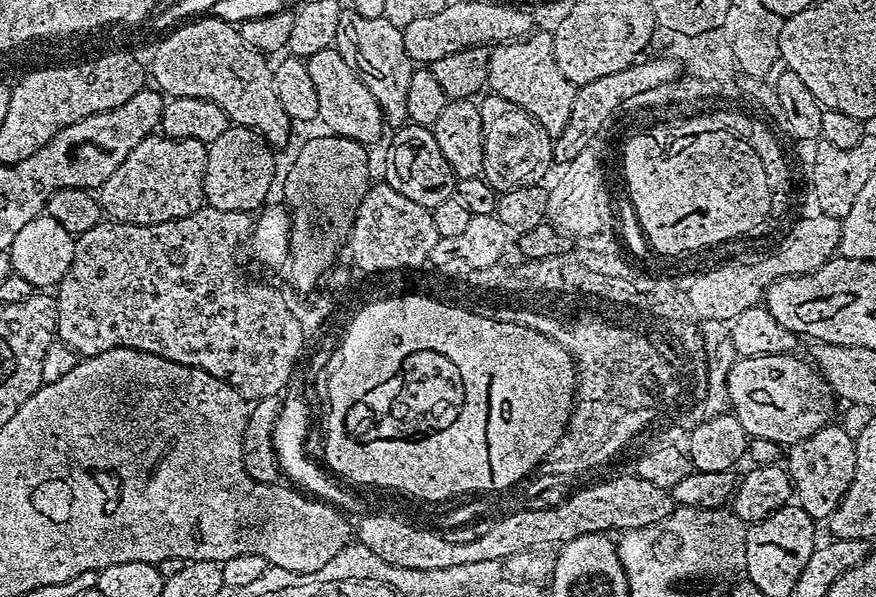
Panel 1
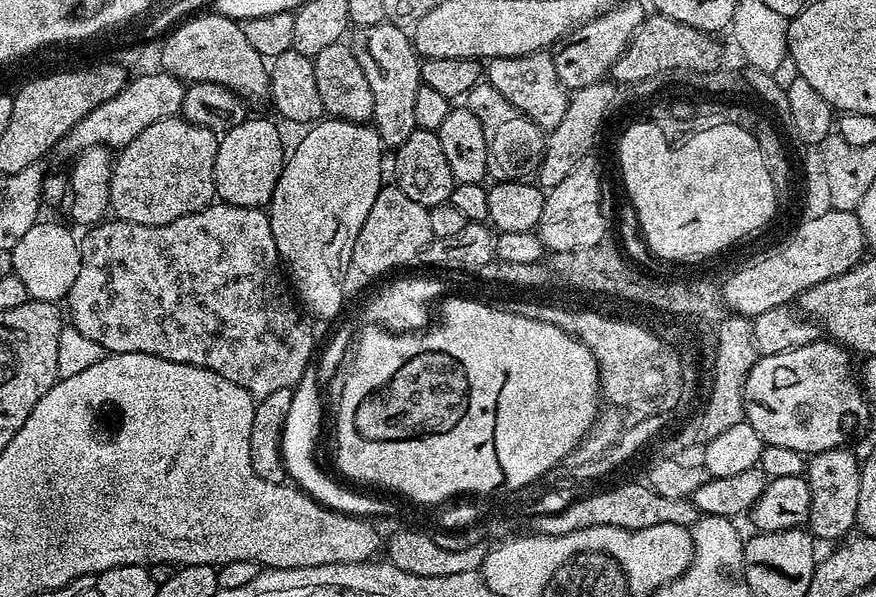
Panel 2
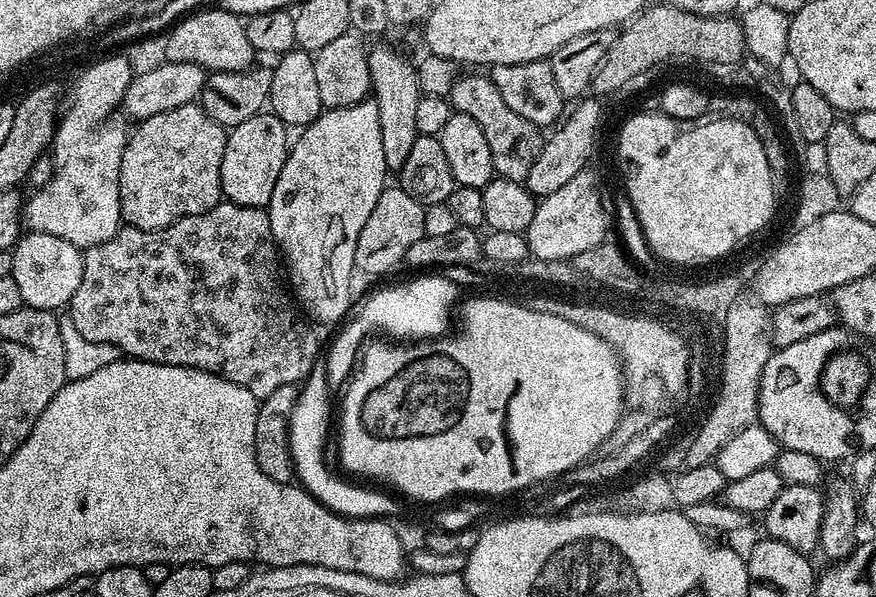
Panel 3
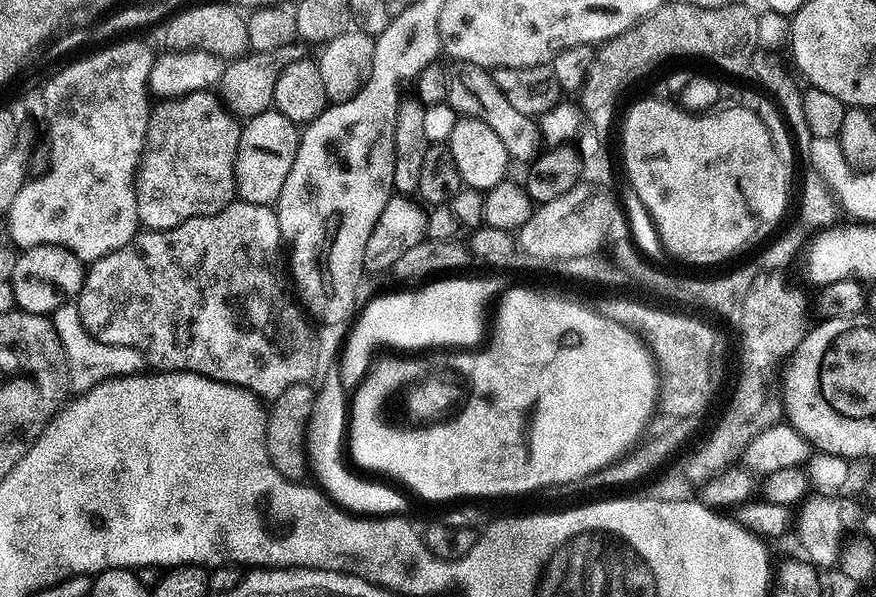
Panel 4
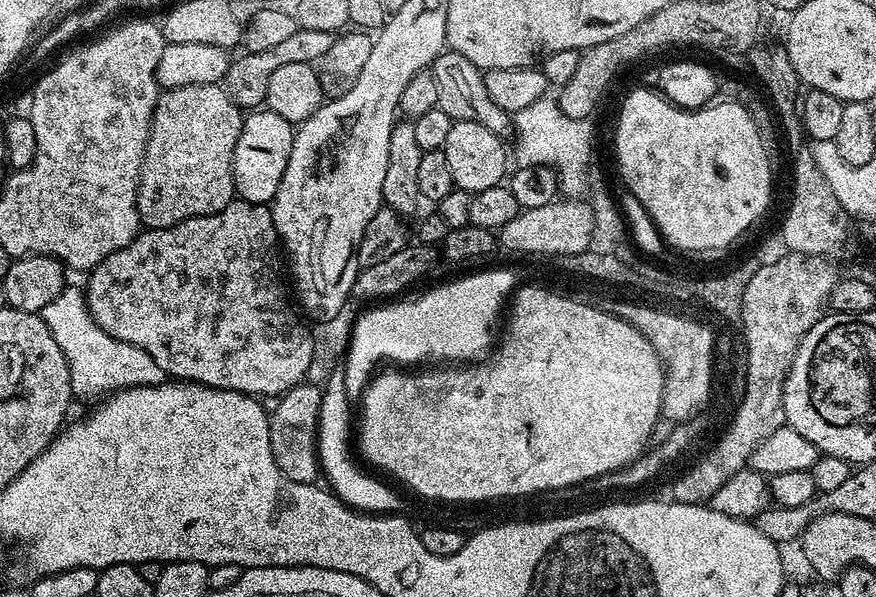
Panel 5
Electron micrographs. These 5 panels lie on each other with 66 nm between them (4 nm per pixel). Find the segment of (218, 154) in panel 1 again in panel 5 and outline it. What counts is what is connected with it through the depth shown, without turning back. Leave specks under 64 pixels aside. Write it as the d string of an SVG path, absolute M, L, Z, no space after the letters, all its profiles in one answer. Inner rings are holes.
M252 110L244 116L244 129L234 150L234 182L236 196L251 204L271 205L276 199L276 191L286 174L286 168L292 154L294 125L267 110Z

